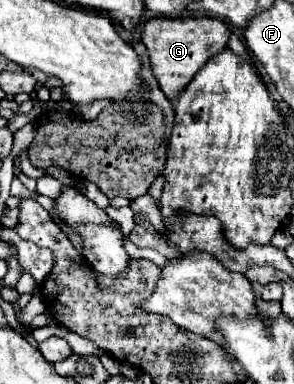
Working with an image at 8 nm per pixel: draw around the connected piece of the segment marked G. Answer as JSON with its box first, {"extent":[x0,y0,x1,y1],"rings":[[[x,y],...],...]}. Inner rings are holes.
{"extent":[142,17,230,103],"rings":[[[154,17],[144,23],[142,43],[148,49],[152,73],[158,79],[160,89],[172,103],[176,103],[180,91],[192,81],[196,71],[212,55],[216,55],[220,49],[226,47],[228,35],[230,35],[230,31],[228,31],[226,23],[218,17],[200,17],[200,19],[196,19],[196,17],[180,17],[180,19]]]}

